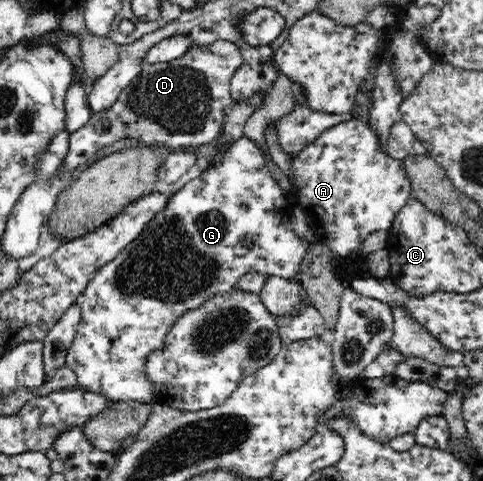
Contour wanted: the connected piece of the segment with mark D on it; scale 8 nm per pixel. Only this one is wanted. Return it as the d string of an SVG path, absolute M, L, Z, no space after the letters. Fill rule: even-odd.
M217 40L204 46L193 46L183 57L173 61L156 64L145 63L131 83L121 90L117 101L107 109L90 115L90 120L81 129L69 135L69 153L63 161L65 169L59 172L66 174L79 166L85 165L99 149L113 145L120 139L138 139L141 144L153 147L156 150L172 147L198 147L213 143L220 136L225 117L224 109L233 105L231 97L230 81L233 73L239 69L243 61L241 48L237 44L227 40Z

